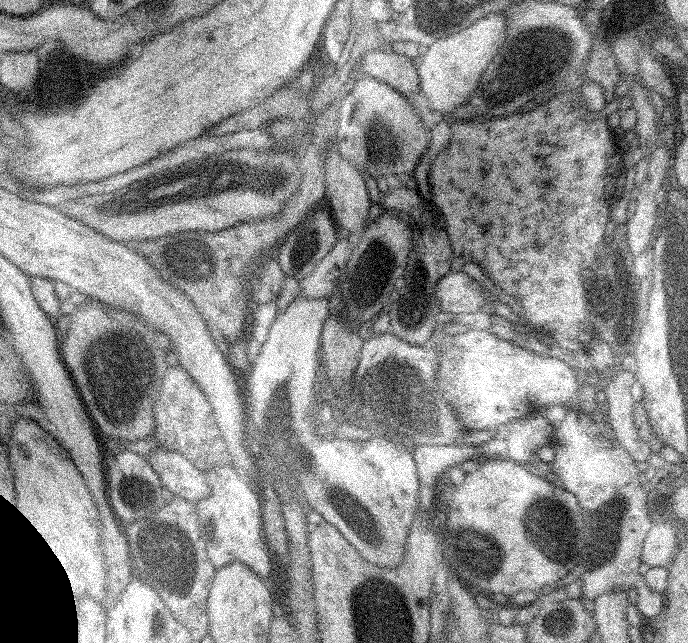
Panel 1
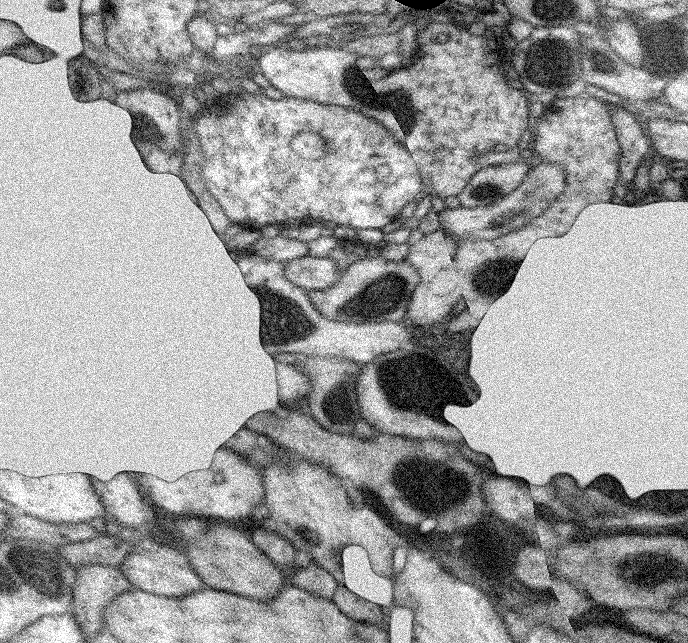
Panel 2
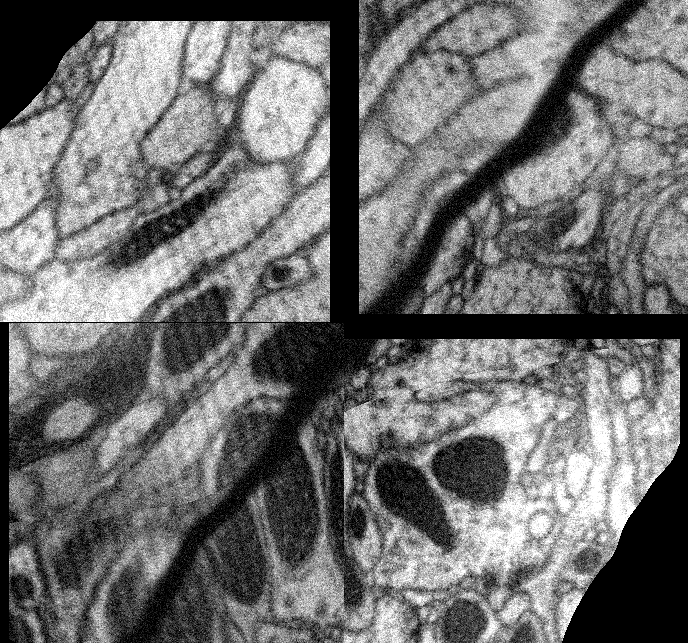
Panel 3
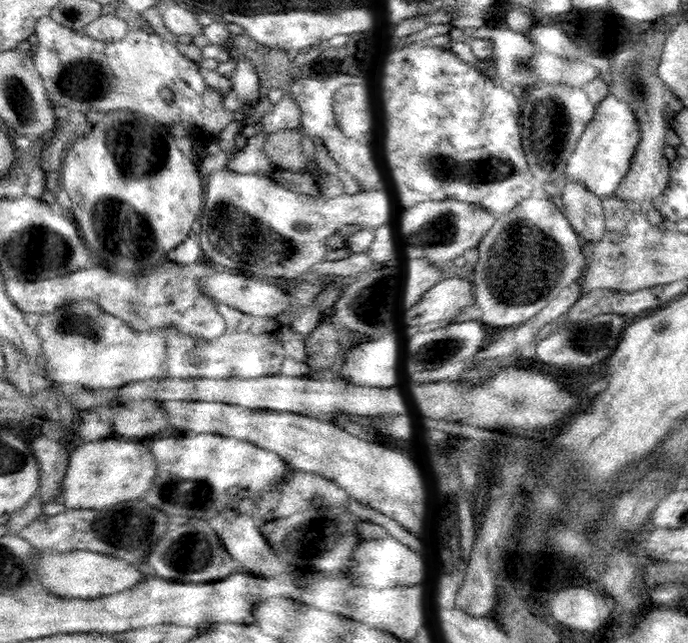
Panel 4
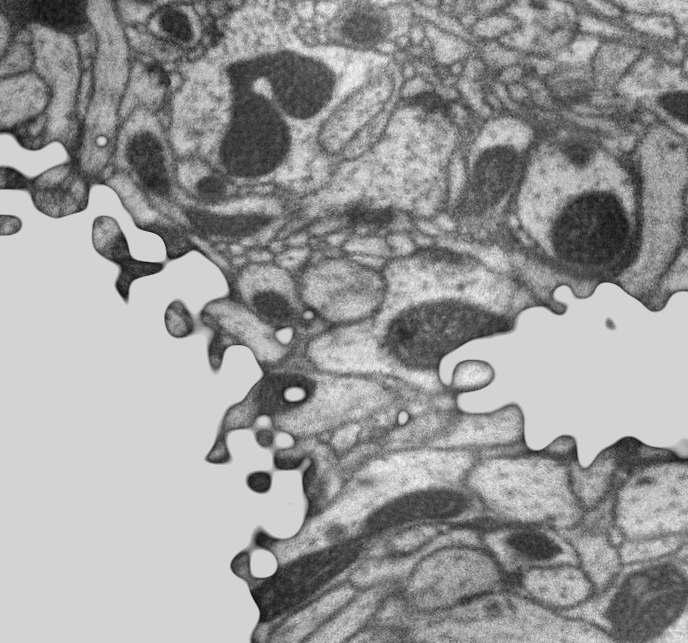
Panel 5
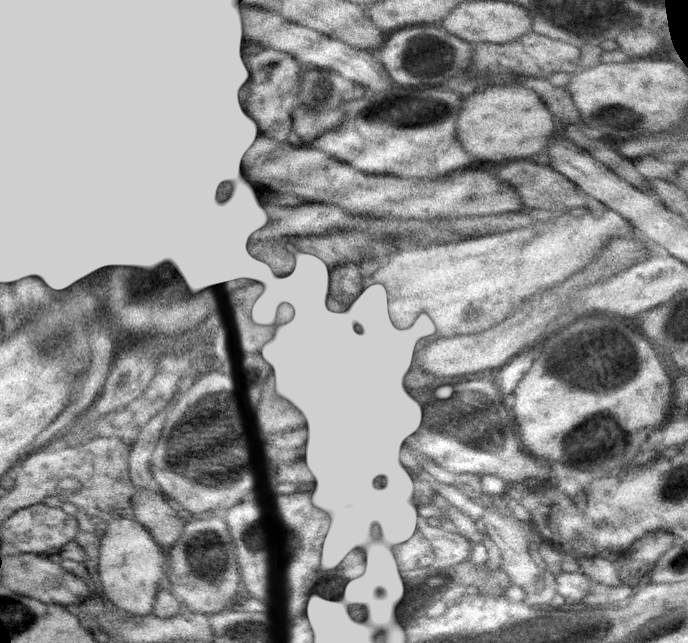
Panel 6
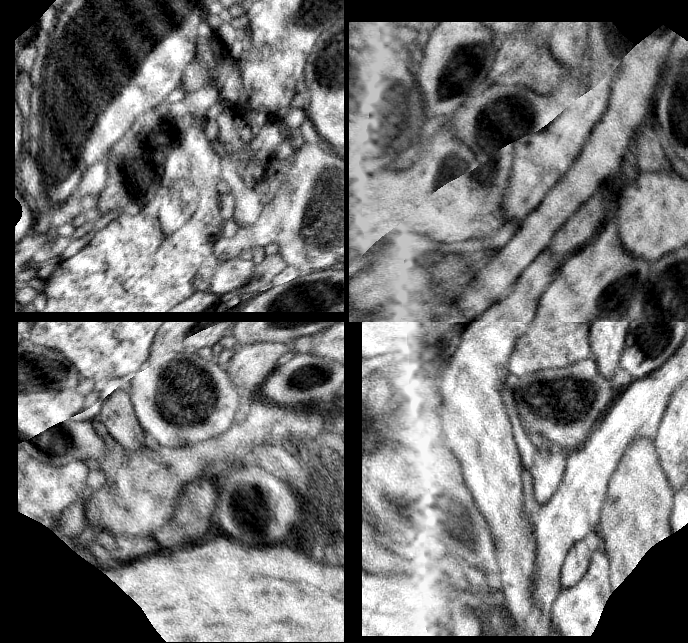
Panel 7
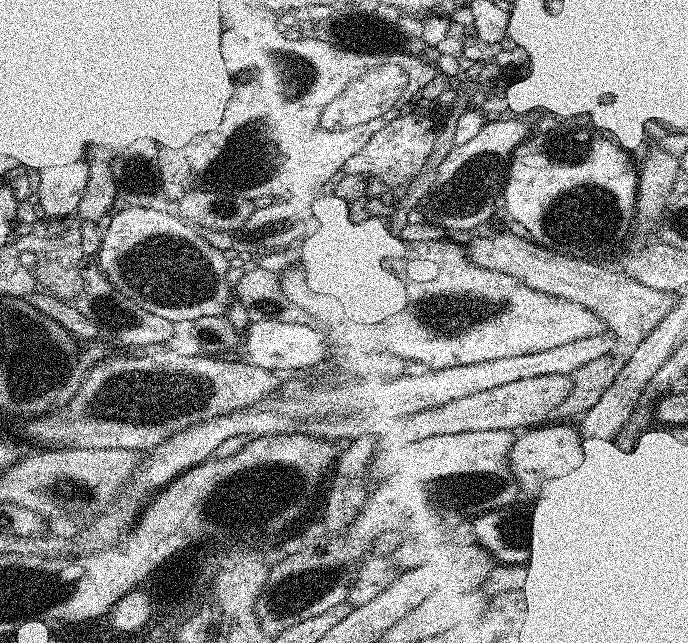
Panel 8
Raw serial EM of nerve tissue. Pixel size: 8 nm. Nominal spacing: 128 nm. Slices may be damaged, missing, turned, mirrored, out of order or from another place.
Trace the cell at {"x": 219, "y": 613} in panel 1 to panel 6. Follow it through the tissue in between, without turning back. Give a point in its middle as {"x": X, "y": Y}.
{"x": 500, "y": 122}

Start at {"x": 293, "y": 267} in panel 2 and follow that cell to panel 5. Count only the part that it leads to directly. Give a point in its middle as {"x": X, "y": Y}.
{"x": 341, "y": 294}

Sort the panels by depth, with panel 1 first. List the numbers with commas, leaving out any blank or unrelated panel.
1, 7, 4, 6, 8, 5, 3, 2

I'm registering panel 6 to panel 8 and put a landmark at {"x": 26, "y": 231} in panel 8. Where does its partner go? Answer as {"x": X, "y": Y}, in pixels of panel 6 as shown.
{"x": 76, "y": 509}

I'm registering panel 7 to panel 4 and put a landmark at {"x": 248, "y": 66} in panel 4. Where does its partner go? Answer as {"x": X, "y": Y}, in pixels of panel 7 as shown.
{"x": 215, "y": 71}

